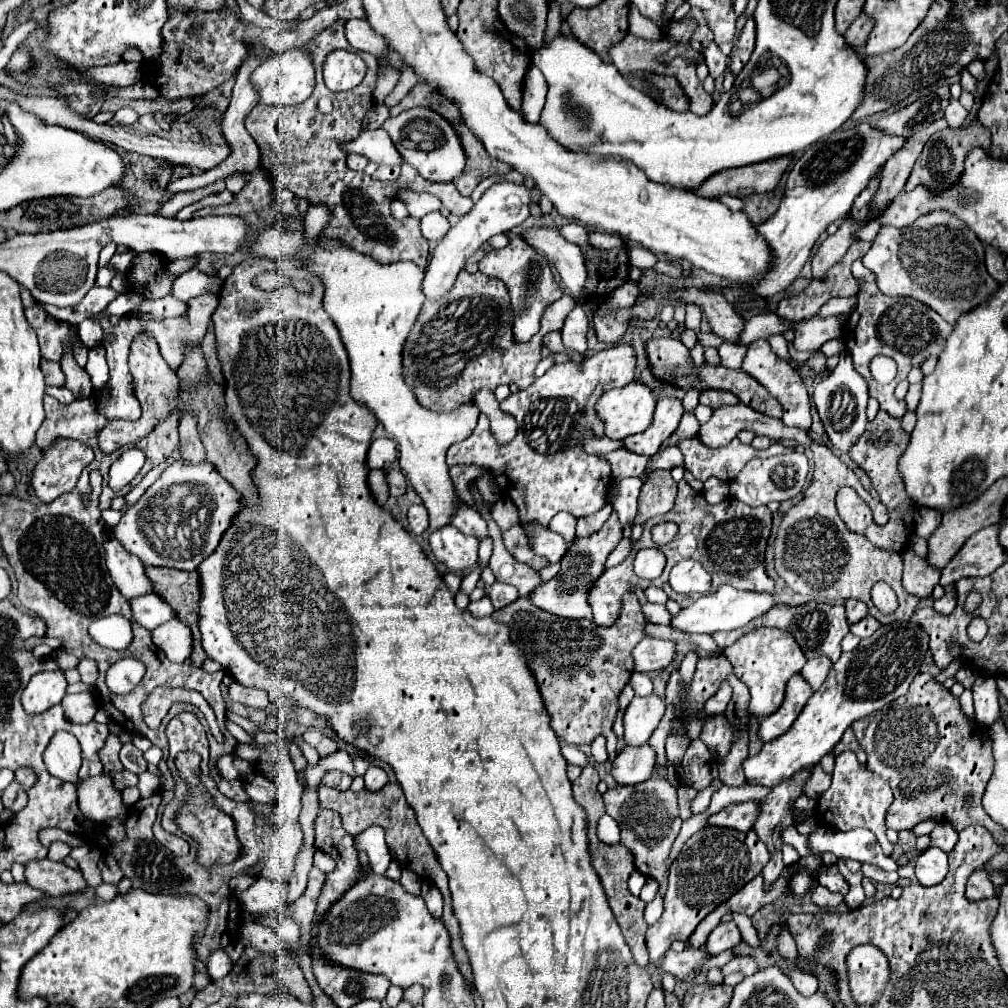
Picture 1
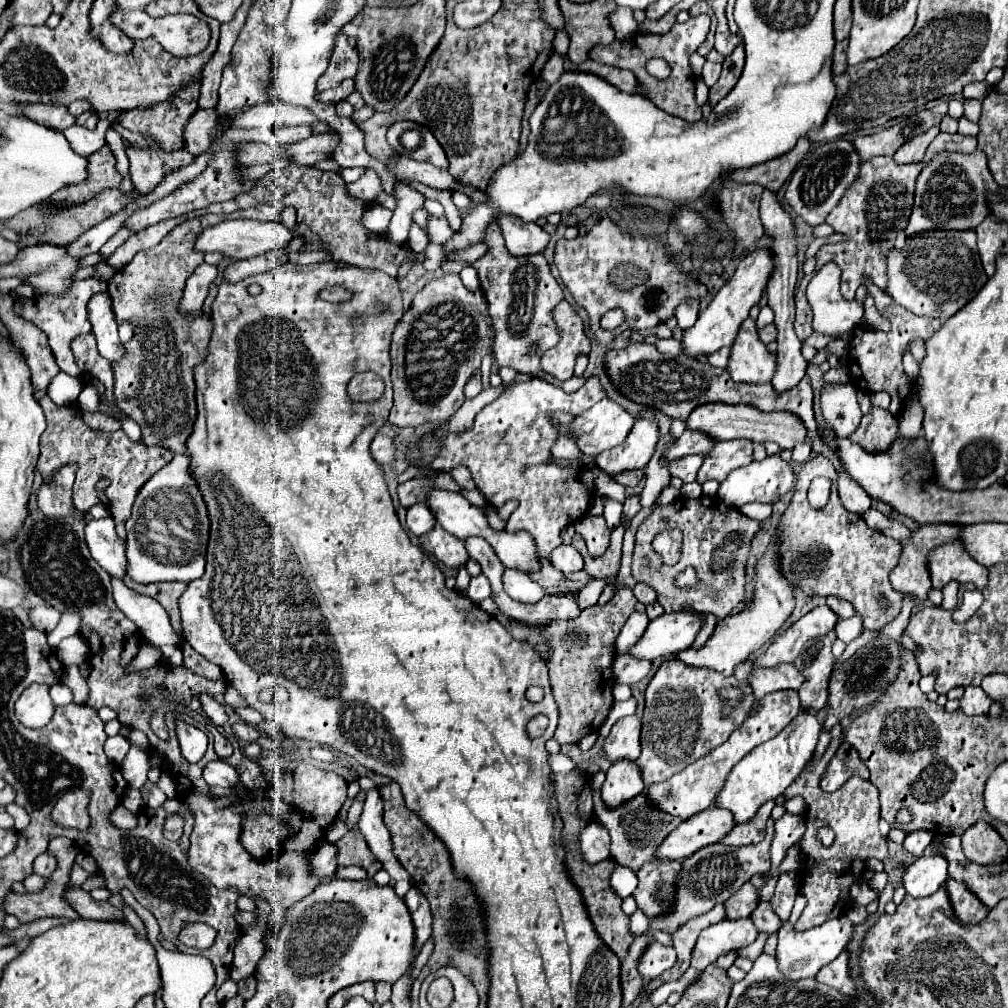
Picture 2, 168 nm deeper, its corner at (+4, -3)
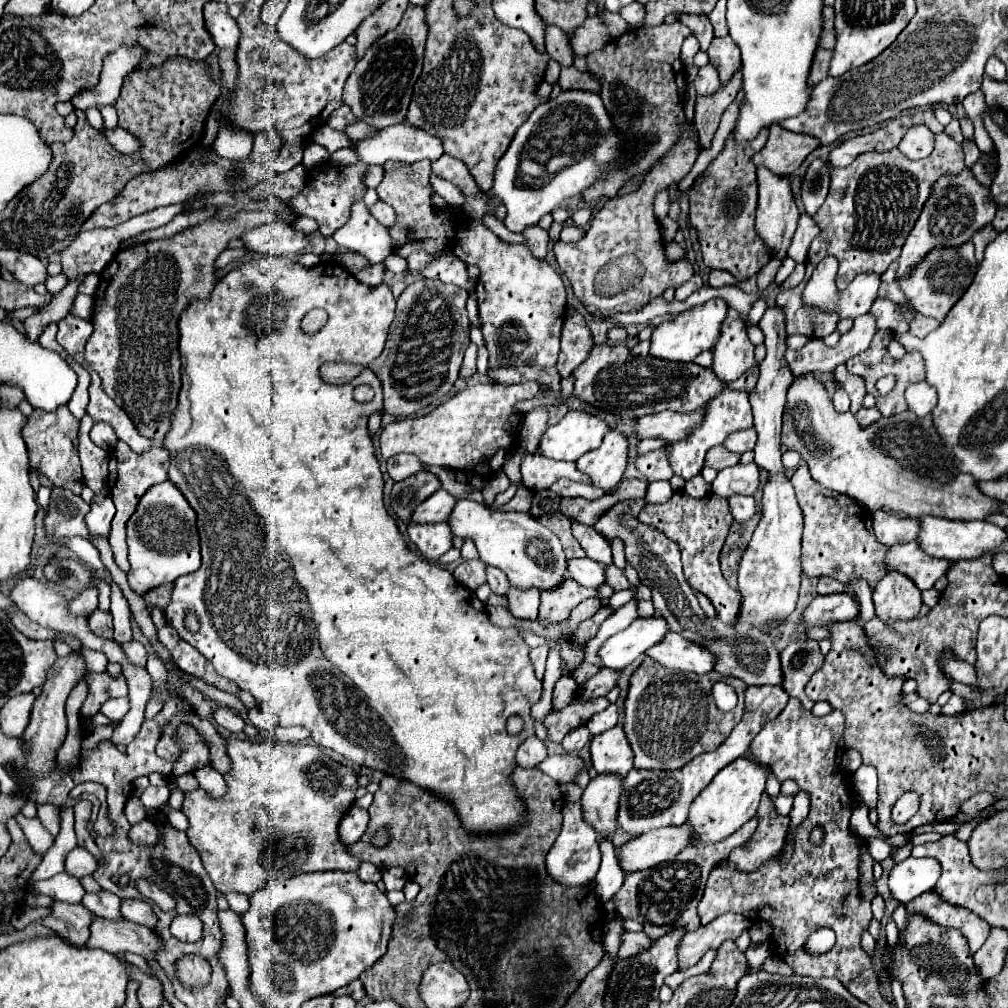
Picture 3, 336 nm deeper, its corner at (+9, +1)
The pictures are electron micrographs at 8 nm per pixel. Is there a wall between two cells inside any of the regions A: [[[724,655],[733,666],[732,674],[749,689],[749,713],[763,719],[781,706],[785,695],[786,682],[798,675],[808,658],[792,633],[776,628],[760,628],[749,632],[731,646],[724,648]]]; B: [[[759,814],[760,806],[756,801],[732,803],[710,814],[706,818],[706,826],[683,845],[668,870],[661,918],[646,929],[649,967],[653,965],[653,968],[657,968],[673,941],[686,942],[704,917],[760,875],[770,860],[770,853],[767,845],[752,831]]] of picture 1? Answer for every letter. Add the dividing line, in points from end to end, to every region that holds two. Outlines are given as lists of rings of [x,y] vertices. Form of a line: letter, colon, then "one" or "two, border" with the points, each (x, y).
A: one
B: two, border (706, 826), (734, 828), (738, 831), (751, 830)

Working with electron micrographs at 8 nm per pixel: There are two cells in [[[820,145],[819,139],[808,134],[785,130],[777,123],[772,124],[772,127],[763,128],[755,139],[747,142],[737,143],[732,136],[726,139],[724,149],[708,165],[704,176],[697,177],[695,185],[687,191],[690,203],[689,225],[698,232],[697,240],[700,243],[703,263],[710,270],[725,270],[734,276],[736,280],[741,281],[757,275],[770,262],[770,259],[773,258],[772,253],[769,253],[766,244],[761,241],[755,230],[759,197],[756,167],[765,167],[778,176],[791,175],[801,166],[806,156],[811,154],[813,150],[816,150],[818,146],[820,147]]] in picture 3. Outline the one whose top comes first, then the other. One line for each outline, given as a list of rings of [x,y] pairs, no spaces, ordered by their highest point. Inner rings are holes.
[[[775,123],[769,127],[766,145],[754,154],[752,163],[757,167],[765,167],[778,176],[791,175],[801,166],[806,156],[820,145],[819,139],[785,130]]]
[[[769,127],[763,128],[755,139],[743,143],[737,143],[736,139],[733,139],[732,136],[728,137],[724,149],[708,165],[704,176],[697,177],[695,185],[687,191],[690,203],[689,225],[698,232],[697,240],[700,243],[703,263],[710,270],[717,269],[729,272],[738,281],[757,275],[773,258],[772,253],[769,253],[766,244],[761,241],[760,236],[755,230],[759,189],[757,184],[757,166],[752,163],[752,157],[757,152],[760,152],[761,148],[764,148],[768,138]]]

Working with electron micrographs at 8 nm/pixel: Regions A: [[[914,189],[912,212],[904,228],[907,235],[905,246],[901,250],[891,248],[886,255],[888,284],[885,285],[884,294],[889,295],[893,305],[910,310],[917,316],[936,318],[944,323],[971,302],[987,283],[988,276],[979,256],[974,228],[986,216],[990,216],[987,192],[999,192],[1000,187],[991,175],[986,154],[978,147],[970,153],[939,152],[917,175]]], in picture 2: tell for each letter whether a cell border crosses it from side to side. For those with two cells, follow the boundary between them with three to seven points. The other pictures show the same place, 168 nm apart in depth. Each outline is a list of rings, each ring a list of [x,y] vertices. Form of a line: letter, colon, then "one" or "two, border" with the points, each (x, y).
A: two, border (973, 229), (935, 228), (907, 236)

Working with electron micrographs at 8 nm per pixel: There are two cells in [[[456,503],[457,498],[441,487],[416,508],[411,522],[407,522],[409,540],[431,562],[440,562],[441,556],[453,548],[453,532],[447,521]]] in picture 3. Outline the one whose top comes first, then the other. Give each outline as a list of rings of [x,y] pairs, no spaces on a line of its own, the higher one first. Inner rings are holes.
[[[441,487],[416,508],[415,512],[412,513],[411,521],[420,523],[447,522],[456,503],[457,498]]]
[[[407,522],[407,535],[420,555],[431,562],[440,562],[441,556],[453,548],[453,532],[447,522]]]

